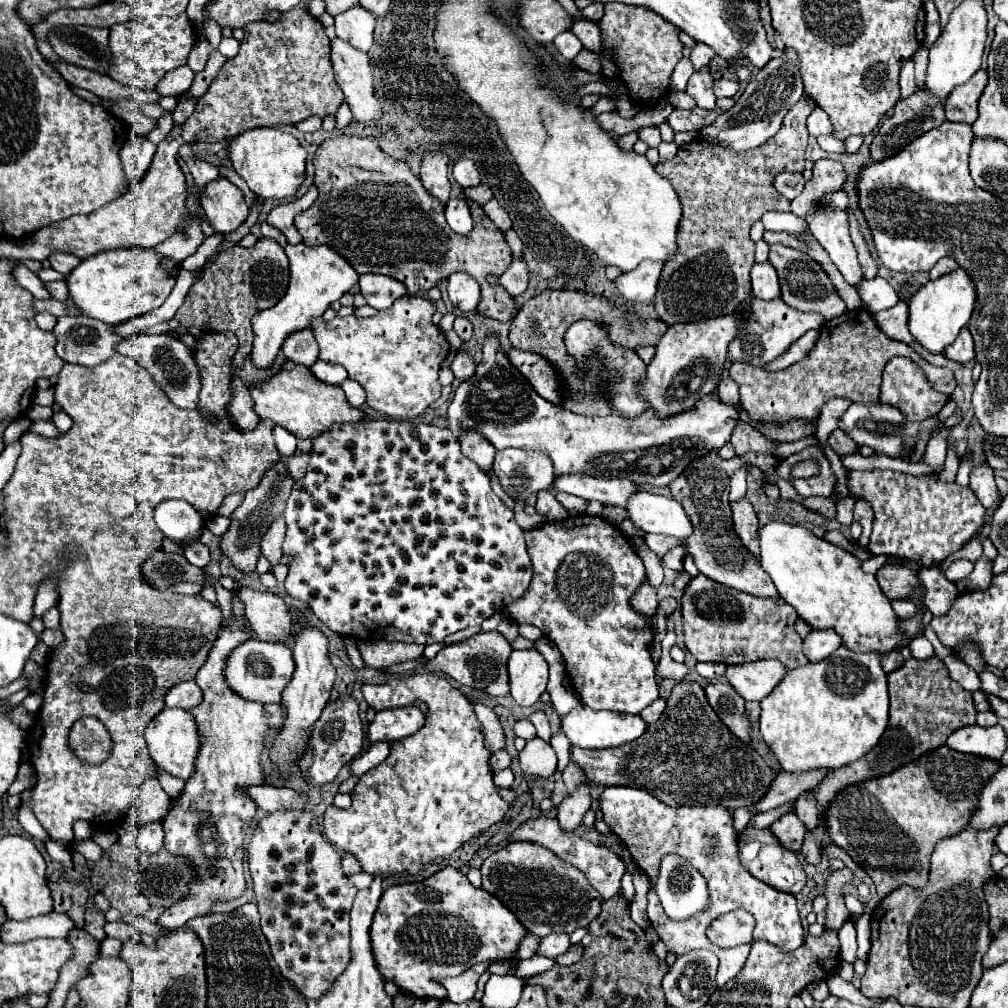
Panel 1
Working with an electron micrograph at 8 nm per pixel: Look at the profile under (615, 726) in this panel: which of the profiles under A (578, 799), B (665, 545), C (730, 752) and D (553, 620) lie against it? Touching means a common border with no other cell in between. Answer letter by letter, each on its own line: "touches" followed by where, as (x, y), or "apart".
A: apart
B: apart
C: touches (612, 746)
D: touches (608, 710)

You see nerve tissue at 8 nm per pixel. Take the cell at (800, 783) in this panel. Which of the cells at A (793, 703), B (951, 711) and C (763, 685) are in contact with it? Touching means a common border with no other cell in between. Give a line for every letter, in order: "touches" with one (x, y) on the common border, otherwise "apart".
A: touches (803, 771)
B: touches (818, 782)
C: apart

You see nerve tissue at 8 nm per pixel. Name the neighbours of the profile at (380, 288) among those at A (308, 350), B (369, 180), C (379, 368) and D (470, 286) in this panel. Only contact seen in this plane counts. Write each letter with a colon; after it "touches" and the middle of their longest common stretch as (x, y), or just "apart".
A: apart
B: touches (390, 277)
C: touches (392, 304)
D: apart

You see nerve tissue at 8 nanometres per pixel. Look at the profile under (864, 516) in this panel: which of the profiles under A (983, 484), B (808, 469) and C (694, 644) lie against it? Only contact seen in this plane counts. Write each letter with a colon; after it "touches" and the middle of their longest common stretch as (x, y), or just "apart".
A: apart
B: apart
C: apart

